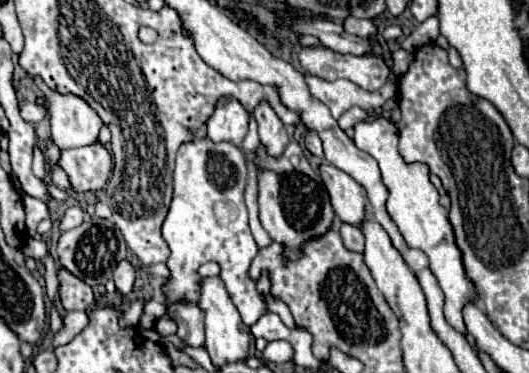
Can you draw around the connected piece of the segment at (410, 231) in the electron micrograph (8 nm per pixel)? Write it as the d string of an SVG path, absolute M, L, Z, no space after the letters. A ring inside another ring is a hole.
M377 118L373 122L359 120L353 126L353 130L355 130L355 134L353 134L355 146L359 150L371 154L379 162L383 184L389 190L389 198L387 198L385 206L387 206L391 220L397 224L407 248L419 248L429 258L429 268L431 268L433 276L437 278L439 288L445 294L443 314L445 314L447 324L453 330L457 330L459 334L463 334L469 344L475 346L475 338L467 332L465 322L463 322L463 308L467 304L479 302L479 292L477 292L475 282L465 274L463 252L459 250L459 246L455 242L455 230L453 230L453 224L449 222L449 212L439 204L439 192L429 180L427 164L403 160L403 156L397 150L399 130L391 118Z

